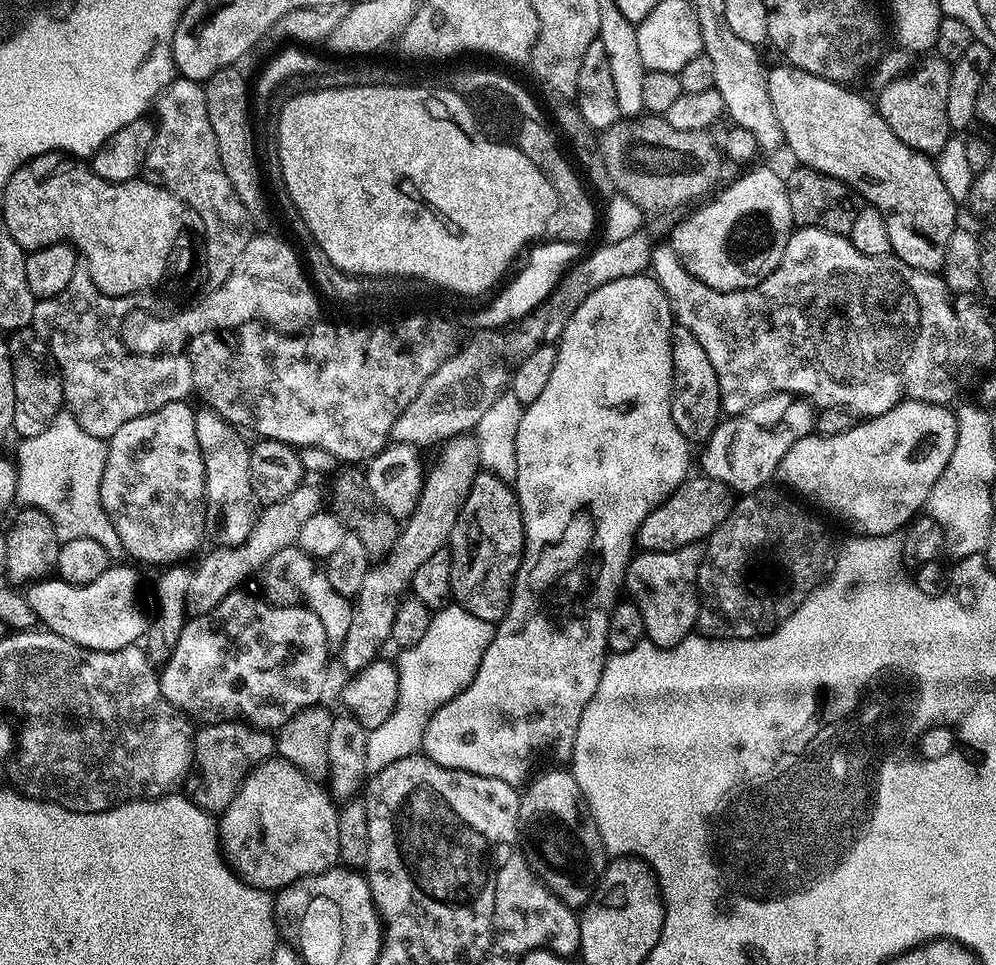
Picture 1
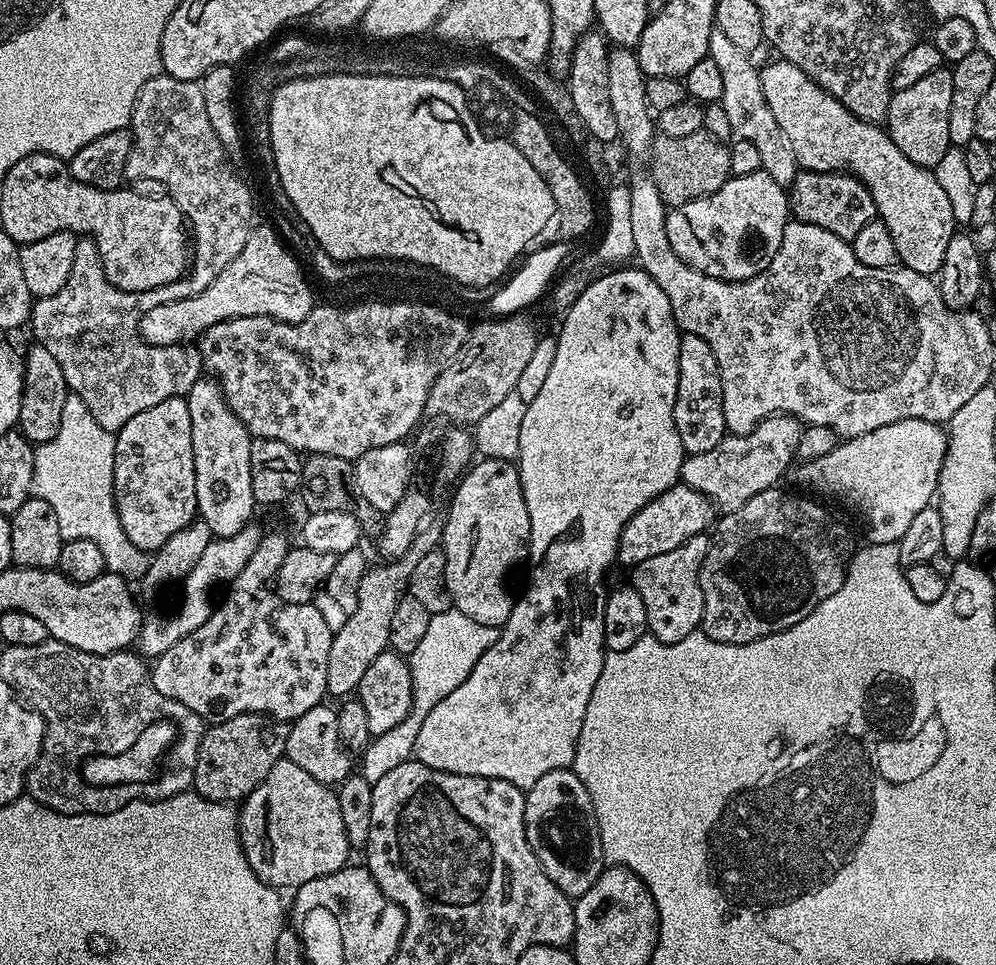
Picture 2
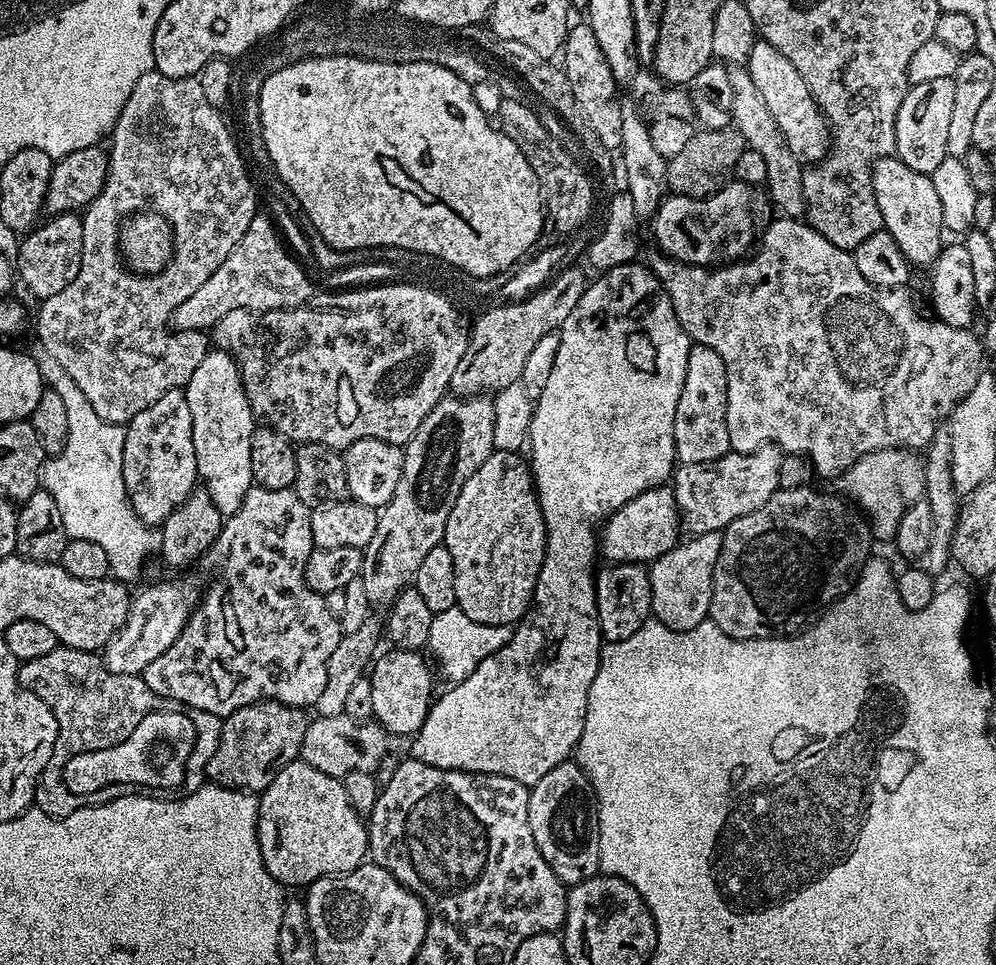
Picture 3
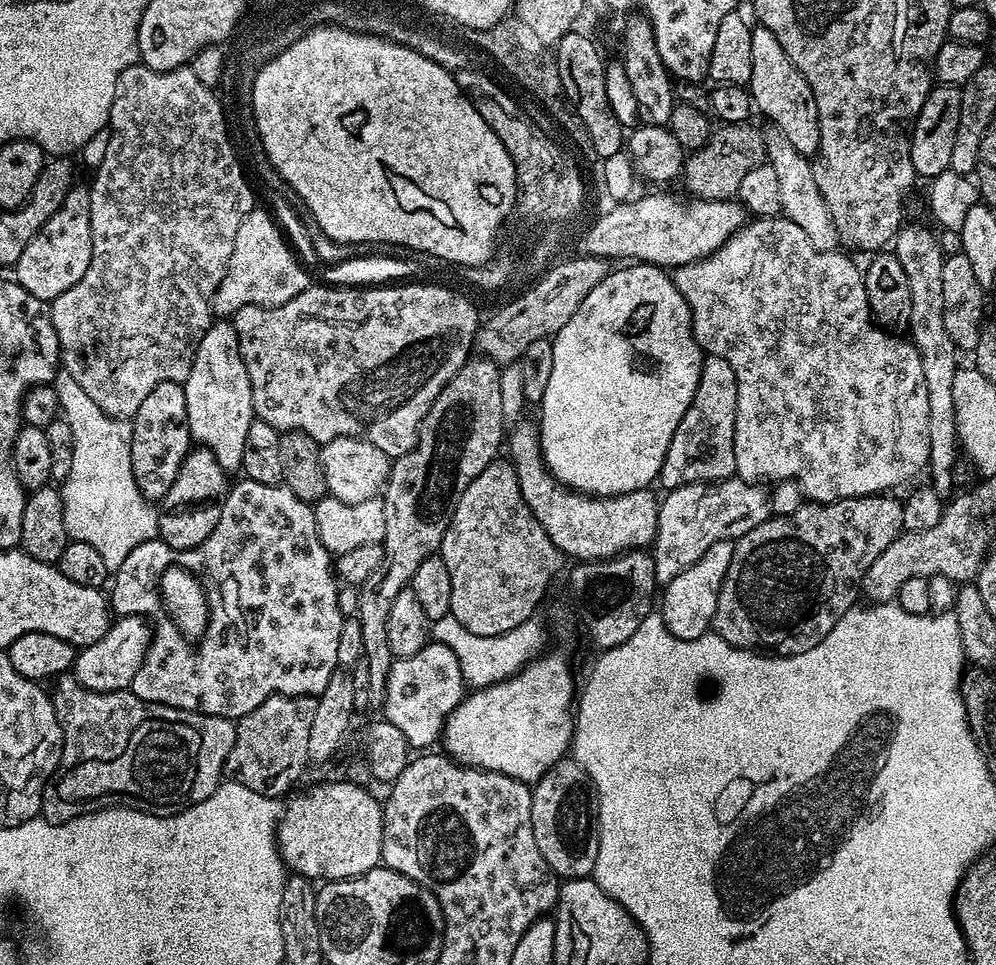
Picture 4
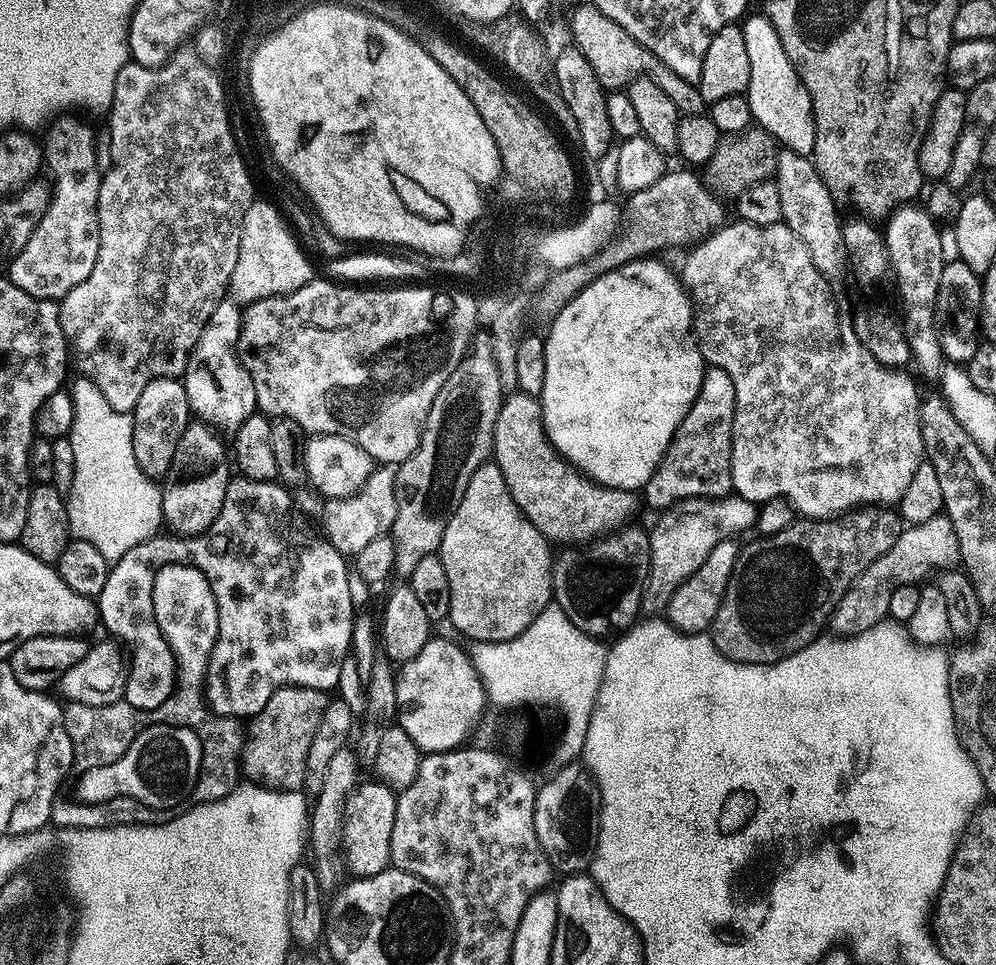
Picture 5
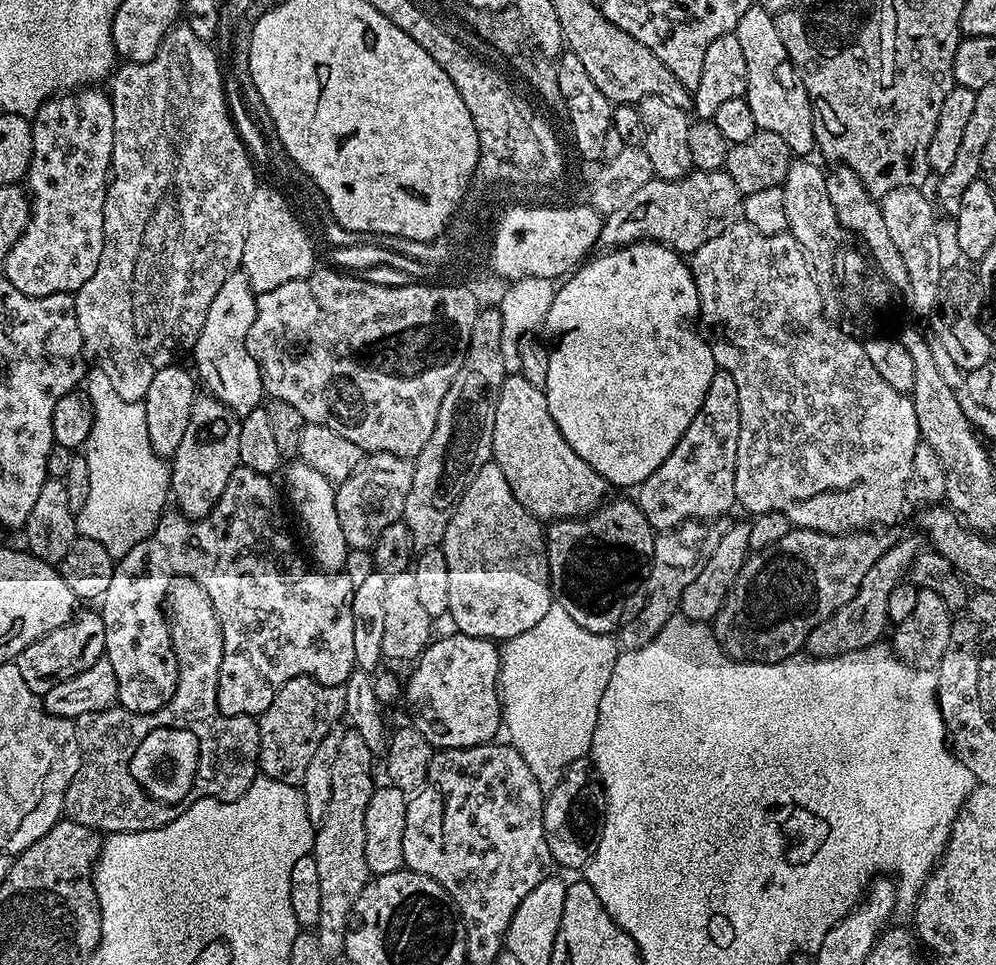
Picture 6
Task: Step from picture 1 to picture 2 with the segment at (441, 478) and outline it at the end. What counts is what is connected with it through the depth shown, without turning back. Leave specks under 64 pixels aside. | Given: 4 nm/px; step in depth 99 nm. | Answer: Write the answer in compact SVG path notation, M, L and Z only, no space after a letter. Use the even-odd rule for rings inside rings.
M431 524L421 527L414 542L395 562L384 562L381 568L369 567L364 573L362 586L358 588L357 609L354 610L354 614L348 616L348 620L340 630L332 633L330 658L326 658L326 686L329 697L351 697L362 682L362 674L366 674L370 662L374 662L374 658L378 658L378 654L382 654L388 648L390 622L394 618L398 602L406 595L408 579L414 566L418 566L420 559L425 554L430 554L430 550L434 550L441 543L441 525Z

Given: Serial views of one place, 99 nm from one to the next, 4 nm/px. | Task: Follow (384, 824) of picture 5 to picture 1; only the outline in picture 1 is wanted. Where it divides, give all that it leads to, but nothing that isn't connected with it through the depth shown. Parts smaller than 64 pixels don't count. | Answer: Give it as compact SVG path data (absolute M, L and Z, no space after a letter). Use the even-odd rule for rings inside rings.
M279 758L264 760L240 783L230 806L218 816L220 855L233 874L252 888L279 890L301 880L337 867L338 818L340 813L323 783L302 775L298 766Z

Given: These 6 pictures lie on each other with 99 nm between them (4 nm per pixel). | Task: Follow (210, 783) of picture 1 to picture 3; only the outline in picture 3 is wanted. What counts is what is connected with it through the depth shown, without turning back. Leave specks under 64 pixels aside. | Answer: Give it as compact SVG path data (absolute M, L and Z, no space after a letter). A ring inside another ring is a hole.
M260 700L256 704L242 706L242 710L234 710L229 716L223 717L220 725L220 741L214 750L214 758L210 758L210 762L208 763L208 771L206 773L207 779L211 781L211 783L222 786L223 788L239 788L241 790L247 790L253 794L264 792L270 786L270 782L274 782L276 775L278 775L289 762L299 757L302 738L305 736L306 730L308 729L309 719L309 713L305 711L305 709L295 708L289 704L280 704L276 700Z

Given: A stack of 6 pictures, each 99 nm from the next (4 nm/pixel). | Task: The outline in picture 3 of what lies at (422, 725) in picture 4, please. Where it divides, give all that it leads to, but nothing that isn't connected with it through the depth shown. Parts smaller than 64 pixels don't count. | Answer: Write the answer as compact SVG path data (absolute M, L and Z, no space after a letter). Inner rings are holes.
M388 650L385 656L377 655L371 665L368 681L370 682L372 705L374 705L372 720L393 737L411 738L415 736L422 722L426 722L426 714L432 706L434 699L433 669L429 661L427 659L424 661L422 657L420 652Z

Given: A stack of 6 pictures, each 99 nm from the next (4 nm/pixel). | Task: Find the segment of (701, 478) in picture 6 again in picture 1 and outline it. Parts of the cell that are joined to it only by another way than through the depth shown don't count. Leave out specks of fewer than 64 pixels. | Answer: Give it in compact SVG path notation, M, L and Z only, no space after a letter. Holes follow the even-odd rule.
M676 326L672 330L673 382L672 421L690 442L707 442L716 425L722 419L718 374L710 362L706 350L702 350L698 338L690 330Z

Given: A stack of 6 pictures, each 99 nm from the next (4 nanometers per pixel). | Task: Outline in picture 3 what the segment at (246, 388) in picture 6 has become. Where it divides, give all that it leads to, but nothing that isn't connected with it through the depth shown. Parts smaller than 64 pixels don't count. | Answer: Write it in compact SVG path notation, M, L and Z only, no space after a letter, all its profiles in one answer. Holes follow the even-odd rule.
M210 350L198 370L190 374L190 382L183 389L190 406L190 418L194 426L194 458L196 475L203 491L210 494L221 517L232 516L254 487L250 470L250 438L258 427L250 404L240 382L240 368L229 352Z

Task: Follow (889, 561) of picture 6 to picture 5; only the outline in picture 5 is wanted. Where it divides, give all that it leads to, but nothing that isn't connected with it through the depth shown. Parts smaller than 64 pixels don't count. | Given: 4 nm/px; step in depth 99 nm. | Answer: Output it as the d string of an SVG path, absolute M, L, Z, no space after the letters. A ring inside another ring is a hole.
M941 514L930 518L930 522L925 524L905 527L898 542L894 542L894 546L890 546L890 550L886 550L882 558L878 558L873 564L866 566L862 574L858 574L858 578L832 613L831 627L836 627L835 631L840 634L873 628L888 616L890 597L893 596L894 590L898 590L898 586L916 584L928 578L923 576L930 575L932 571L935 573L937 570L952 570L960 563L960 543L951 516Z

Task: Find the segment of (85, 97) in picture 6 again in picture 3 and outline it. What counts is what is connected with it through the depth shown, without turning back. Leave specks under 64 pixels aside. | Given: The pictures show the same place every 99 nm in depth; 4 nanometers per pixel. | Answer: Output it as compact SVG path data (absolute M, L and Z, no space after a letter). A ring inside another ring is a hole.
M62 212L45 219L20 240L14 268L19 283L21 280L36 295L35 299L42 301L50 298L50 294L58 294L58 290L66 290L66 286L74 282L74 274L78 274L81 262L82 219L76 212Z

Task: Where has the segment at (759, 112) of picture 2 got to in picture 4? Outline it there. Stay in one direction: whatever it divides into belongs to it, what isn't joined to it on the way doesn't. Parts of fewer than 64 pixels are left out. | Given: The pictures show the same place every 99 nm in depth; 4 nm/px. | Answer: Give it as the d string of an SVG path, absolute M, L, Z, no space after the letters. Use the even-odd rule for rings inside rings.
M769 127L764 132L764 154L766 163L774 166L774 171L778 177L779 197L782 198L780 207L784 219L794 222L794 226L802 229L802 234L810 238L810 242L818 250L823 252L835 252L838 248L834 222L826 210L826 202L822 194L818 191L818 186L814 183L814 170L809 157L798 154L794 146L790 146L786 134L782 134L777 128Z

